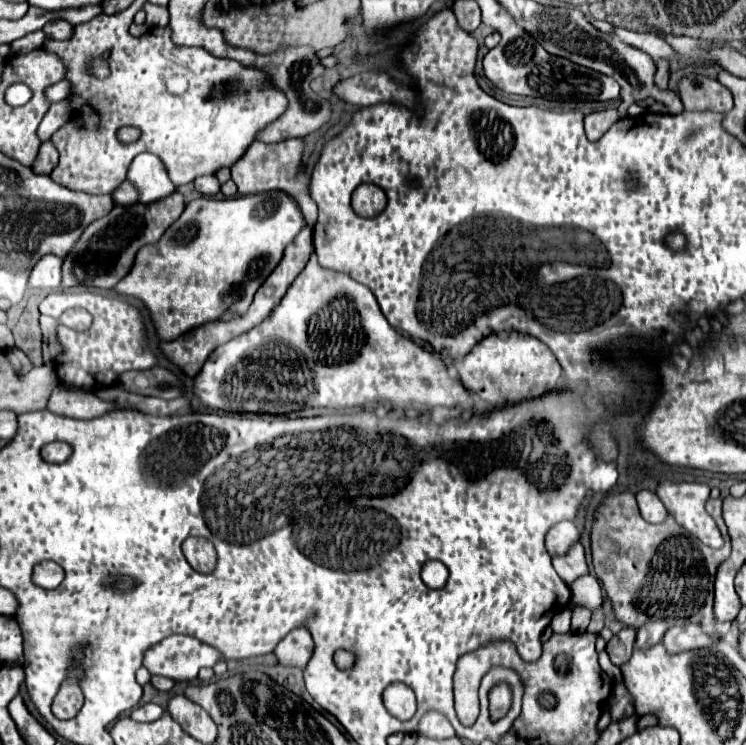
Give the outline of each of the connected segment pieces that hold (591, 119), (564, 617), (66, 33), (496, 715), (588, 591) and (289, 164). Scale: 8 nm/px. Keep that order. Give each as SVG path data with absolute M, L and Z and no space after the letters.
M606 109L606 111L600 111L600 113L590 113L586 115L584 119L584 125L586 125L586 137L590 141L596 141L600 139L612 123L618 121L618 111L616 109Z
M560 611L558 615L554 615L550 627L554 633L568 633L570 631L570 611Z
M54 19L42 27L42 31L52 39L68 39L72 33L72 25L64 19Z
M506 683L496 685L489 693L489 712L492 721L498 721L508 713L510 709L510 687Z
M582 575L570 585L572 591L572 603L584 605L588 609L598 609L602 605L602 589L594 575Z
M288 139L288 141L282 141L278 145L264 145L260 141L254 141L246 149L246 153L236 161L236 165L232 165L232 181L236 183L240 195L270 191L270 189L284 189L288 195L292 195L298 201L306 223L310 227L314 227L316 217L318 217L318 207L310 199L308 179L304 177L304 171L298 171L302 149L304 149L302 139Z

